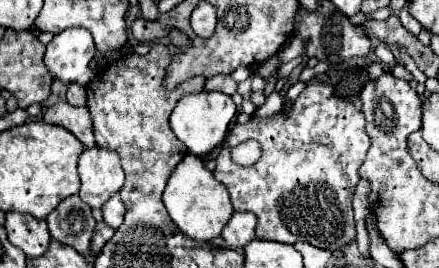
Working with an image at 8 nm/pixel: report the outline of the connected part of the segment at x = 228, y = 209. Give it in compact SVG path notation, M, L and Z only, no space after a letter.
M188 153L170 175L168 185L164 189L164 205L168 209L170 219L184 235L204 243L212 241L214 237L220 237L224 225L234 213L228 189L224 189L224 185L220 185L220 181L216 181L214 175L204 167L204 161L192 153Z

